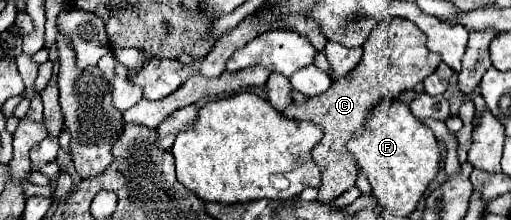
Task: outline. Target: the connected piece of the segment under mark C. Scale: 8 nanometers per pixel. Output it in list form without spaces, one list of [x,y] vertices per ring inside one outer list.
[[[384,21],[376,25],[376,29],[368,35],[368,41],[364,41],[362,45],[364,55],[348,75],[336,79],[326,93],[308,99],[304,105],[292,103],[284,111],[288,119],[312,121],[324,133],[320,143],[312,149],[312,159],[322,169],[322,183],[318,187],[316,201],[330,203],[332,199],[340,197],[344,191],[354,187],[358,165],[356,159],[348,153],[346,143],[364,131],[364,121],[368,119],[368,113],[380,101],[398,99],[400,93],[414,89],[418,83],[422,83],[428,75],[436,71],[442,57],[438,53],[430,53],[424,43],[424,33],[420,33],[420,29],[410,21]]]

